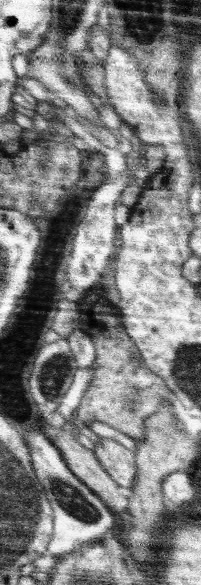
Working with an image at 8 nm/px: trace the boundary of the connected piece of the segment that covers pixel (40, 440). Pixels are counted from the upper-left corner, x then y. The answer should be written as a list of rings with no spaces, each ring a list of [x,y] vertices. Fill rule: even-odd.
[[[24,431],[24,438],[31,450],[30,460],[34,472],[43,485],[44,493],[53,511],[54,533],[46,552],[58,557],[96,540],[109,540],[109,535],[106,533],[110,533],[114,525],[114,514],[104,505],[104,501],[70,471],[58,447],[42,431]]]

